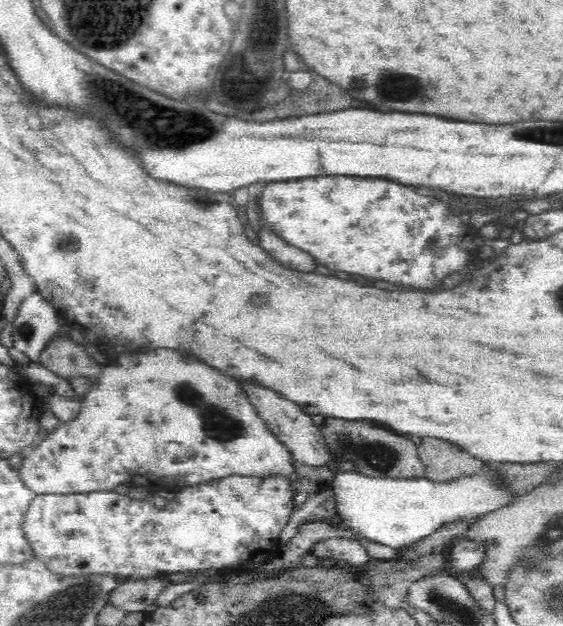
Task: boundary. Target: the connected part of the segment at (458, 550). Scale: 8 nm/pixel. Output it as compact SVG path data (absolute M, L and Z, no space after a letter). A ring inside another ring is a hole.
M462 537L452 548L449 569L455 574L481 566L489 554L486 542Z

